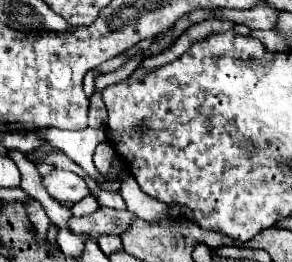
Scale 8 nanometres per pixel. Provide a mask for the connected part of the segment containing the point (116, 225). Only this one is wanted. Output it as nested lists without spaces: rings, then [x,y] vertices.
[[[98,208],[94,214],[90,216],[82,216],[82,218],[70,218],[68,228],[74,234],[82,234],[82,236],[92,236],[92,238],[100,238],[104,234],[114,234],[120,236],[124,234],[124,230],[130,228],[130,224],[136,220],[136,216],[130,210],[112,210],[112,208]]]

